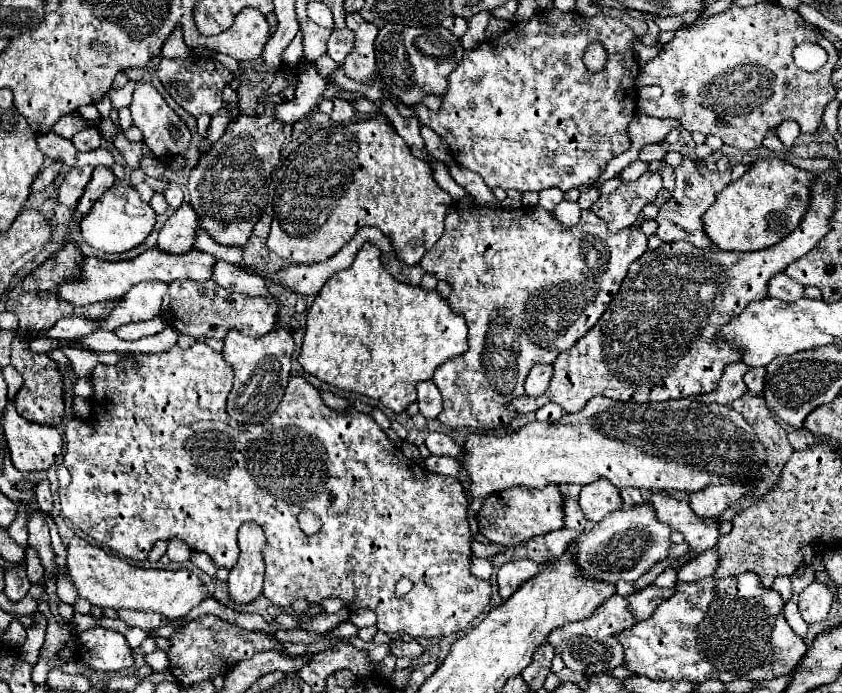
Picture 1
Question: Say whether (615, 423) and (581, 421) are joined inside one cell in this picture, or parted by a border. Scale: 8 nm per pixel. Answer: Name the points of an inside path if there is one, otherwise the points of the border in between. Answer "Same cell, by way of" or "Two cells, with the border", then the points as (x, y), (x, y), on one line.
Same cell, by way of (598, 422)

